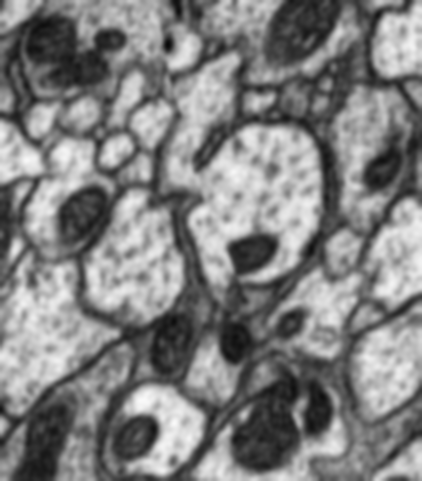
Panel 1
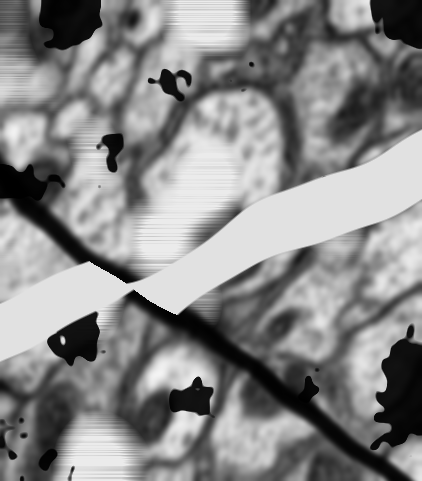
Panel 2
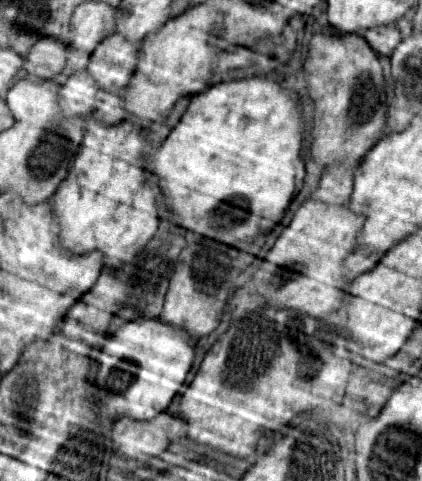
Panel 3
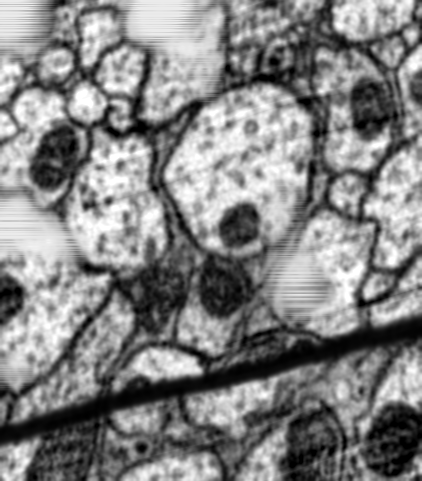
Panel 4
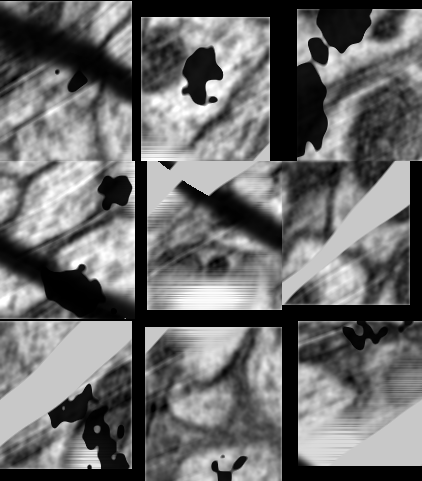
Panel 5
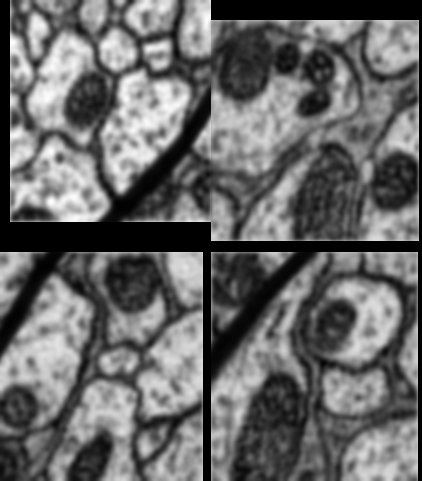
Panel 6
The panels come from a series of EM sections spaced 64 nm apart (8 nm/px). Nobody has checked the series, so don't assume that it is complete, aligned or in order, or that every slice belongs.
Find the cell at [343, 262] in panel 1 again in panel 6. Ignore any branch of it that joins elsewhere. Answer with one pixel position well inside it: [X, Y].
[124, 360]

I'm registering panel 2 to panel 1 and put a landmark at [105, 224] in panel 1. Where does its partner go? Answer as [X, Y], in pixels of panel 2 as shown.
[55, 194]

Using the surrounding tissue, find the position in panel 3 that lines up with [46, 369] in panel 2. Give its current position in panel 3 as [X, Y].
[18, 346]

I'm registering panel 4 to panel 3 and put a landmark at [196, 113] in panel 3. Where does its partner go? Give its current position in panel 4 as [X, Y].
[200, 124]

